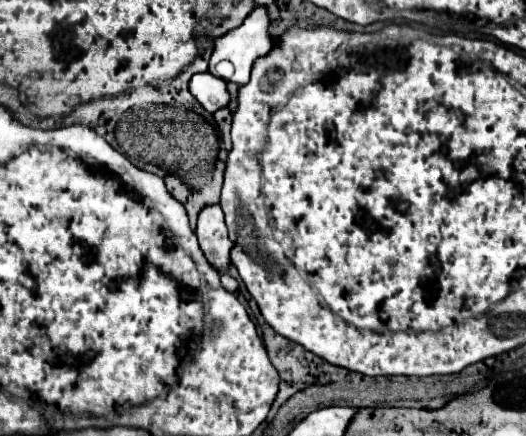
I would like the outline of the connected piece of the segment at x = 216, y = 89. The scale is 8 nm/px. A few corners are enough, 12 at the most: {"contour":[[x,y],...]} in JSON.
{"contour":[[196,73],[188,87],[208,113],[230,101],[224,79]]}

